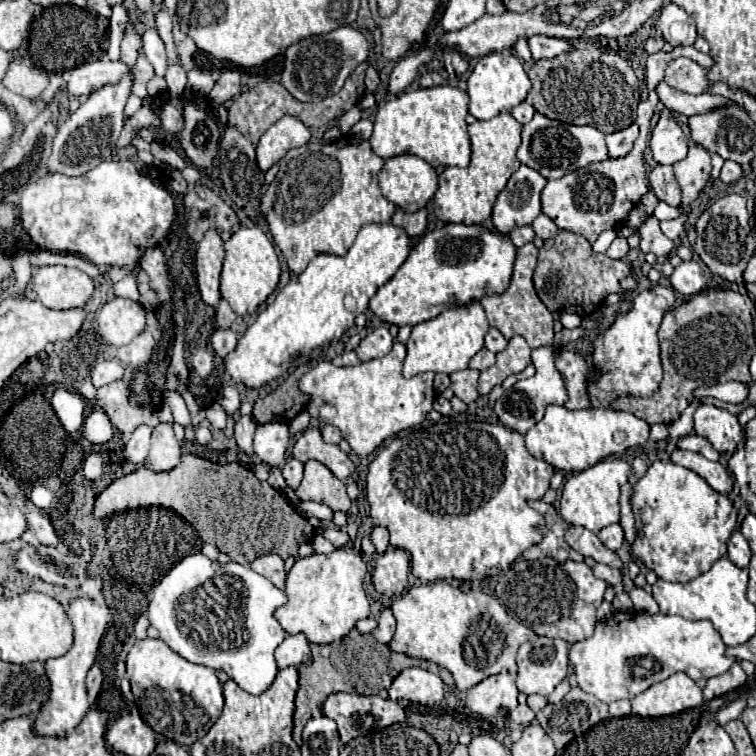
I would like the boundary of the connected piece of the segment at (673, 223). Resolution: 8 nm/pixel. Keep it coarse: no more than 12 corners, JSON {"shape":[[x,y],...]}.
{"shape":[[687,216],[661,221],[660,228],[675,240],[685,230]]}

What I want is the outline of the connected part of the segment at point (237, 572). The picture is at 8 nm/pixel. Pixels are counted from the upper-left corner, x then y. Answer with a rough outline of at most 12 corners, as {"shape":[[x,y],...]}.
{"shape":[[190,554],[148,620],[182,658],[248,694],[276,678],[286,594]]}

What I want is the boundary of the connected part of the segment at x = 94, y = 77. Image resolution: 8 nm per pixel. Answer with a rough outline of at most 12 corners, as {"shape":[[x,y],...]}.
{"shape":[[88,62],[72,70],[68,94],[89,95],[126,72],[122,62]]}

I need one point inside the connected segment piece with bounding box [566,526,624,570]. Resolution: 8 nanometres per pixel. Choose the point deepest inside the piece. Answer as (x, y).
(582, 540)

